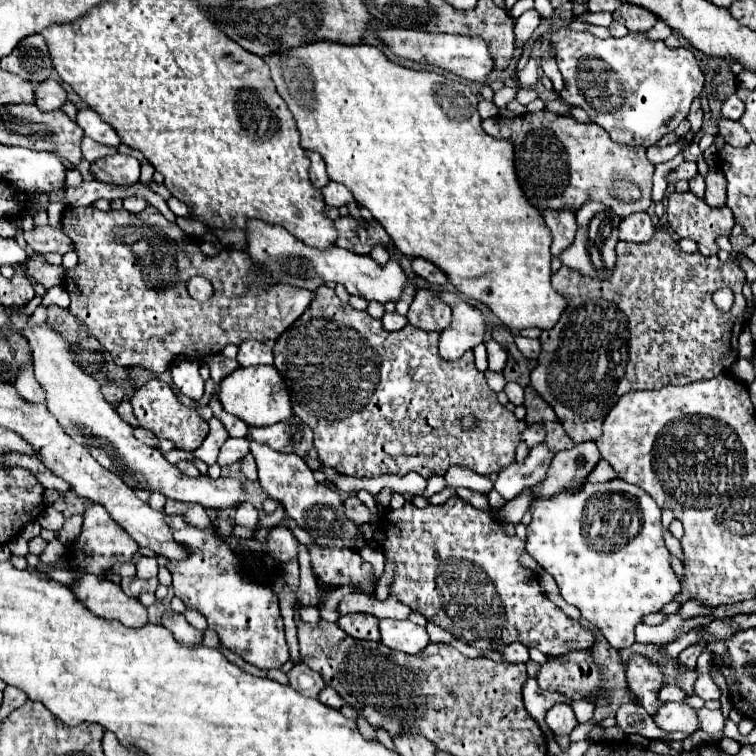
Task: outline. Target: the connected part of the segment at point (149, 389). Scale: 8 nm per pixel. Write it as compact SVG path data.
M150 379L146 385L142 385L132 397L132 407L138 425L150 429L158 439L170 439L182 451L198 449L208 435L208 423L196 413L194 407L184 407L176 399L174 389L160 379Z

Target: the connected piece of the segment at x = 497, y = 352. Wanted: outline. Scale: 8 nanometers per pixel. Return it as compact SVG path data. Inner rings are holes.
M490 341L490 353L488 353L488 369L502 371L506 367L506 351L496 341Z

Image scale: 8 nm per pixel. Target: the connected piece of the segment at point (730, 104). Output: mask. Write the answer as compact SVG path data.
M730 95L730 97L726 99L726 103L722 105L722 115L724 115L726 119L738 121L738 119L744 115L744 111L746 111L746 105L744 105L736 95Z

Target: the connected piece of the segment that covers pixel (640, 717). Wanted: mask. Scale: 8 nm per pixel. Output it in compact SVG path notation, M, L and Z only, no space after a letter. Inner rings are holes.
M636 703L622 705L616 713L616 723L627 734L638 734L647 739L664 739L664 741L682 741L688 735L684 733L668 733L660 729L654 719Z

